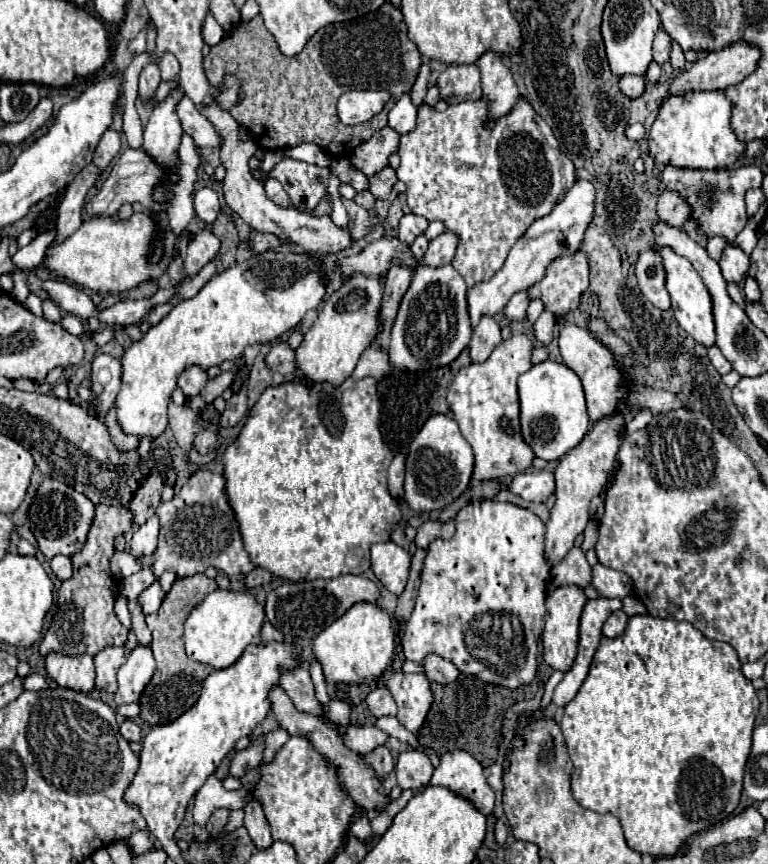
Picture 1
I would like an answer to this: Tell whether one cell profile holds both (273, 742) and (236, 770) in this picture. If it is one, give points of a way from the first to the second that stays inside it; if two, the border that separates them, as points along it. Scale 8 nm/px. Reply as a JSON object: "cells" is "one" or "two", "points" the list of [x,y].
{"cells":"two","points":[[262,765],[261,760],[265,745],[265,735]]}

